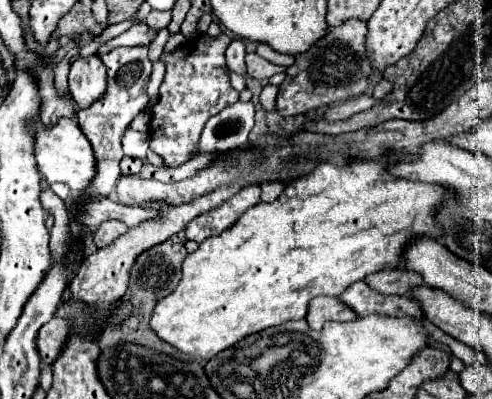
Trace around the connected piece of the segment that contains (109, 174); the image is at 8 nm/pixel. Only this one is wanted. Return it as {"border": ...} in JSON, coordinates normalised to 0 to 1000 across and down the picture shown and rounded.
{"border":[[[240,118],[224,133],[203,138],[203,153],[220,173],[220,218],[195,258],[159,278],[159,313],[187,358],[191,388],[199,398],[199,434],[187,454],[187,469],[171,484],[179,494],[220,494],[224,479],[236,469],[236,454],[244,444],[244,404],[252,393],[248,338],[264,318],[268,298],[301,263],[297,218],[309,183],[309,158],[301,153],[301,118]]]}

